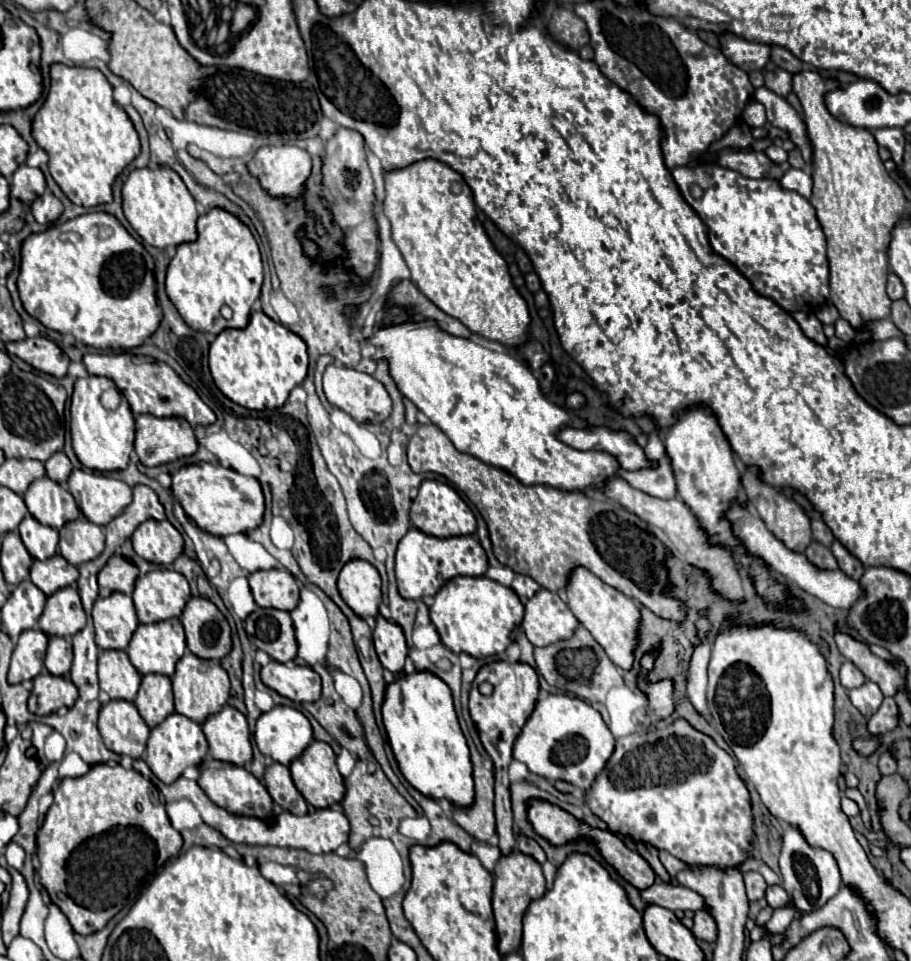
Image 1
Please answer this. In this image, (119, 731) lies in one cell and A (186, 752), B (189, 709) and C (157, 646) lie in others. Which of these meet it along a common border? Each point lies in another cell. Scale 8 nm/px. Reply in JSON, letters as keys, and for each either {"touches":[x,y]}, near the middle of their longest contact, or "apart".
{"A":{"touches":[146,743]},"B":"apart","C":"apart"}

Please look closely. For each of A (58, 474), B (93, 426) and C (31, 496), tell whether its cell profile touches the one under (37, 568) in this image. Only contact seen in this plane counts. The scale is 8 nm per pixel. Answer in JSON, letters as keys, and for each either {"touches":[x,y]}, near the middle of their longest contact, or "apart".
{"A":"apart","B":"apart","C":"apart"}

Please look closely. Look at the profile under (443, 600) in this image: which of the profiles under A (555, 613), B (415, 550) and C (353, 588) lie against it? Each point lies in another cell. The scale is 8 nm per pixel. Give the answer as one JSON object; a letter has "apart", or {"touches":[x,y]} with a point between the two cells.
{"A":{"touches":[523,614]},"B":{"touches":[457,576]},"C":"apart"}

